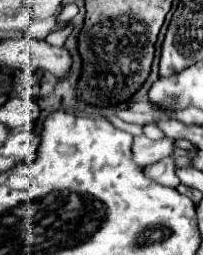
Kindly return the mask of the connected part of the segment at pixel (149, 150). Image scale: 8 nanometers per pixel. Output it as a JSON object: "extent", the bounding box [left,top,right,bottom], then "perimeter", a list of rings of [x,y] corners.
{"extent":[133,135,175,167],"perimeter":[[[139,135],[133,141],[133,159],[135,159],[135,163],[139,163],[143,167],[157,163],[165,157],[171,157],[173,151],[175,151],[175,139],[171,139],[171,137],[151,141],[145,135]]]}

